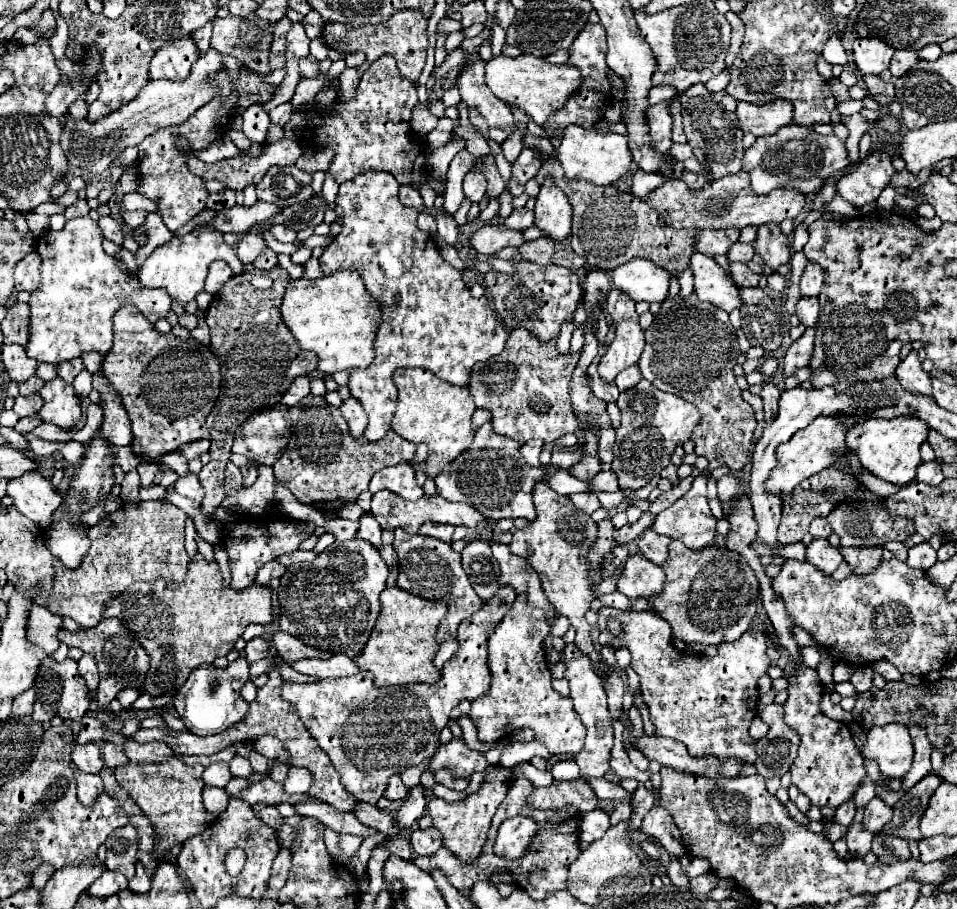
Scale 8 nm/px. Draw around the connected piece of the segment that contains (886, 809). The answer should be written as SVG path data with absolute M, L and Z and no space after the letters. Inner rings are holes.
M873 798L867 806L865 806L865 814L863 814L863 828L869 830L871 834L877 834L883 830L883 826L891 820L891 806L887 806L883 800Z

